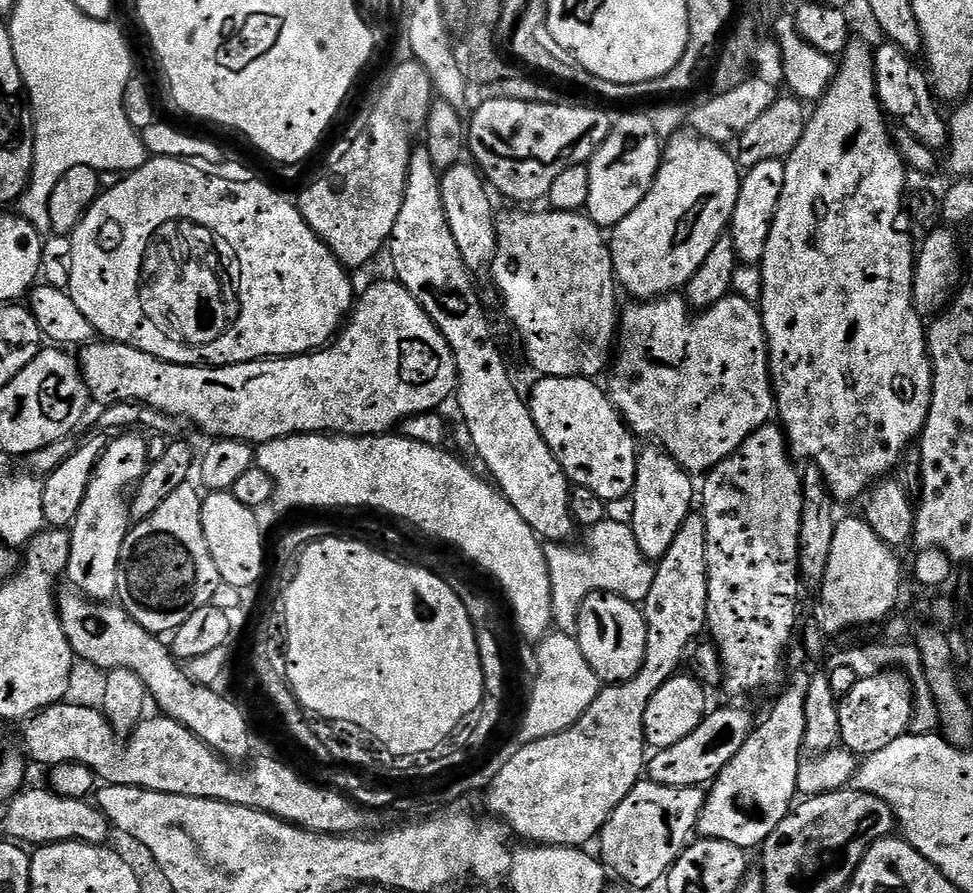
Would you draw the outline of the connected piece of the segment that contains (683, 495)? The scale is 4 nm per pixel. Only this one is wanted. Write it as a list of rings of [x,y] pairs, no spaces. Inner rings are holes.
[[[649,443],[649,448],[641,447],[636,457],[636,481],[632,487],[630,503],[632,517],[630,523],[638,550],[650,561],[658,562],[674,546],[674,537],[682,530],[682,522],[693,515],[693,477],[659,443]]]

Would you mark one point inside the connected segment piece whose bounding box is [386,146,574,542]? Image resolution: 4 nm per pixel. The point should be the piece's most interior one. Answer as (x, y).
(428, 264)

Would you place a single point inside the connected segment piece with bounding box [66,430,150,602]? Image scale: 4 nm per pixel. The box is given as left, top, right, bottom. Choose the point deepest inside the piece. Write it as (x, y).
(98, 534)

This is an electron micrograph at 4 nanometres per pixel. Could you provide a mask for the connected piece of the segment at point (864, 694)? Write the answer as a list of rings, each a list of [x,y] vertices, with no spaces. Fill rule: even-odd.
[[[884,671],[870,678],[857,679],[850,694],[838,704],[840,744],[859,758],[878,754],[878,750],[890,746],[890,742],[909,735],[915,708],[912,683],[903,672]]]

